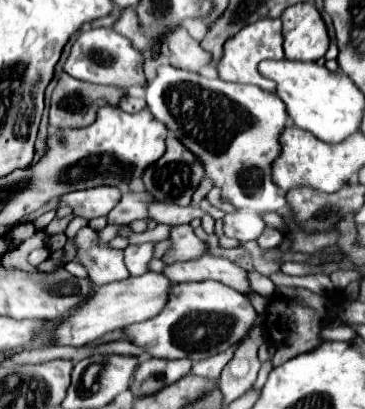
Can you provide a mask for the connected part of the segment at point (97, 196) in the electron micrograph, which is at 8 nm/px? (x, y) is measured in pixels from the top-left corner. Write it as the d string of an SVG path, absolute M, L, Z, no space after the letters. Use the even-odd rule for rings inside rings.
M95 187L85 191L73 191L59 199L61 205L71 205L73 215L83 219L95 219L107 215L121 199L121 191L117 187Z

